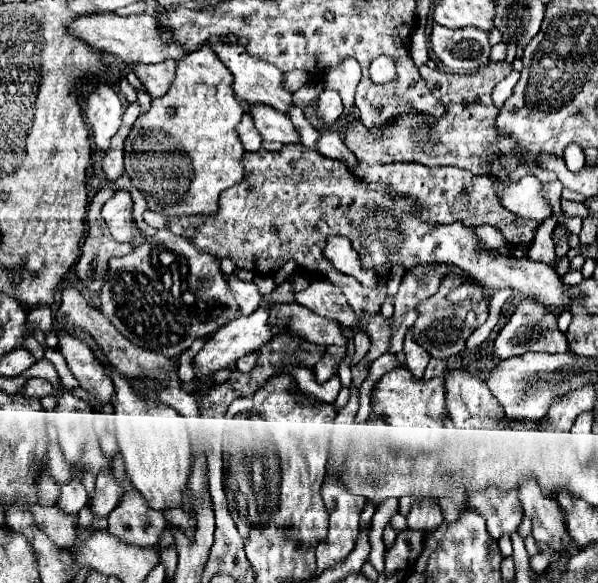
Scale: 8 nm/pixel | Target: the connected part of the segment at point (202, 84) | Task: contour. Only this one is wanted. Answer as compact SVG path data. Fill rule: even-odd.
M204 44L200 50L184 56L178 62L176 78L168 94L152 100L150 110L138 116L124 142L124 170L132 180L132 186L146 198L148 210L166 216L214 214L218 210L220 192L238 184L244 176L244 146L236 132L242 116L244 108L232 90L232 74L216 52Z

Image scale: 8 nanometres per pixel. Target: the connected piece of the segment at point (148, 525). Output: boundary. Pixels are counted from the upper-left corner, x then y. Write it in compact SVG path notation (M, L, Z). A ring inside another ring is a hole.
M126 492L108 516L108 532L132 546L154 546L164 530L162 510L152 510L138 492Z

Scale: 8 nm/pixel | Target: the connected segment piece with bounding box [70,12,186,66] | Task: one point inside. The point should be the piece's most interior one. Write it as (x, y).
(135, 39)

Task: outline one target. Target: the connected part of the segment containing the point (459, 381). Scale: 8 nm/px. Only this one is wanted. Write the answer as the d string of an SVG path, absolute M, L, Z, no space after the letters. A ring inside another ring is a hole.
M450 370L444 374L446 410L458 428L496 428L504 410L494 402L488 386L470 372Z

